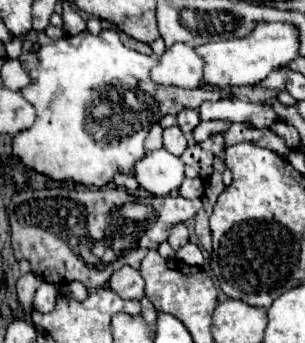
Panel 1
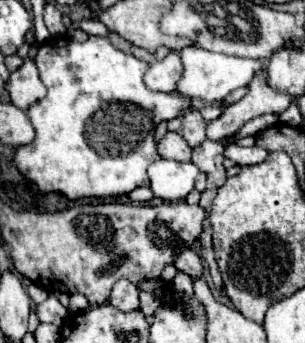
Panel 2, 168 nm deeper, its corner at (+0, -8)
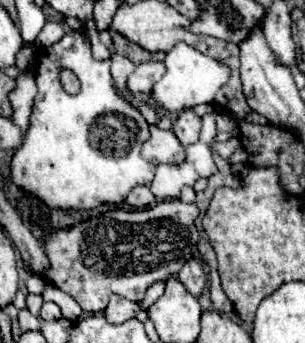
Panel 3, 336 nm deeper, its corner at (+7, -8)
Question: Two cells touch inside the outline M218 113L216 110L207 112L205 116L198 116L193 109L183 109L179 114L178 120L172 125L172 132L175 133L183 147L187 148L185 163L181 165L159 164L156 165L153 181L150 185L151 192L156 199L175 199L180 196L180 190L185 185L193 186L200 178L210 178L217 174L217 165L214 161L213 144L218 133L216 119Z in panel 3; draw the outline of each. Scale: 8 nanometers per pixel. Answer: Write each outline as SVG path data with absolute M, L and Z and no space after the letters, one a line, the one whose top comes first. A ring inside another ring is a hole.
M183 109L178 120L172 125L172 132L175 133L183 147L188 148L199 140L202 121L193 109Z
M214 110L201 117L199 140L187 148L185 163L156 165L156 172L150 185L156 199L175 199L180 196L180 190L185 185L192 187L200 178L208 179L217 174L218 169L213 156L214 139L218 133L217 115Z

